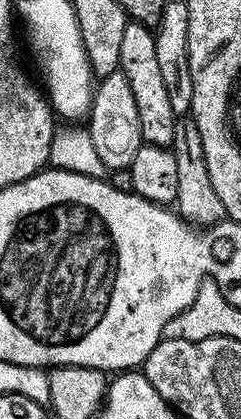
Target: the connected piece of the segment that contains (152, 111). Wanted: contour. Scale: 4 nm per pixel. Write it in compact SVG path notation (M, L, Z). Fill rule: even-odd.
M129 20L126 32L122 35L119 73L126 75L130 91L134 91L134 104L138 106L138 127L143 144L158 147L171 146L178 114L170 103L165 83L160 73L158 55L154 48L156 34L149 26L139 25Z

